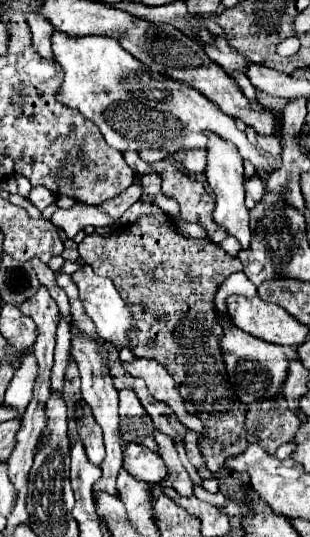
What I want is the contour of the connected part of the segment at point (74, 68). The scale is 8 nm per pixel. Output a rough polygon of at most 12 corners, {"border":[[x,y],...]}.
{"border":[[66,37],[56,101],[122,153],[206,149],[268,157],[188,83],[112,37]]}

